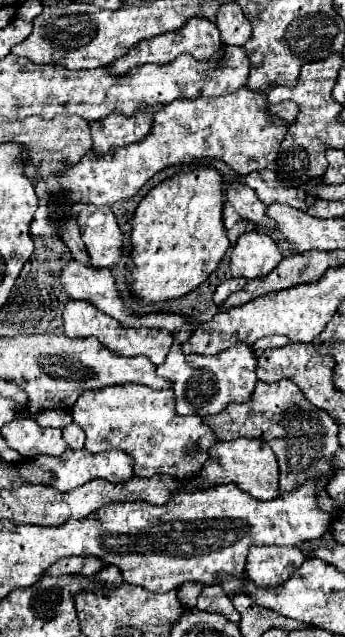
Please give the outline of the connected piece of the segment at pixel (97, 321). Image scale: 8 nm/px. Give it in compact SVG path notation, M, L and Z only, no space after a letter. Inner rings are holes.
M68 301L64 307L64 313L62 313L62 319L64 319L64 331L68 337L96 337L104 347L112 349L114 353L128 355L128 357L144 355L154 365L164 363L164 359L166 359L166 355L174 343L172 333L168 333L166 329L146 329L146 327L132 329L132 327L126 327L126 325L118 323L116 319L108 317L106 313L102 313L100 309L96 309L88 301Z

